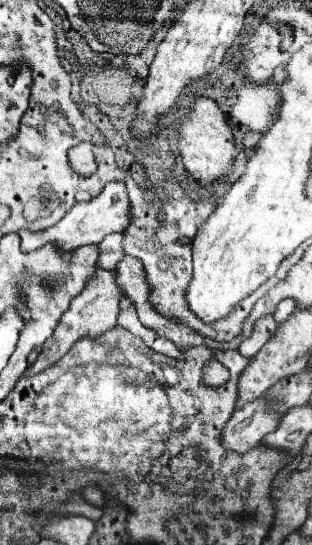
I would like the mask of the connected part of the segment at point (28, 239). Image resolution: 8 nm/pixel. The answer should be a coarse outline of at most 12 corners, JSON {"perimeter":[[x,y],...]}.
{"perimeter":[[109,182],[57,226],[21,230],[21,248],[99,244],[133,220],[125,182]]}

